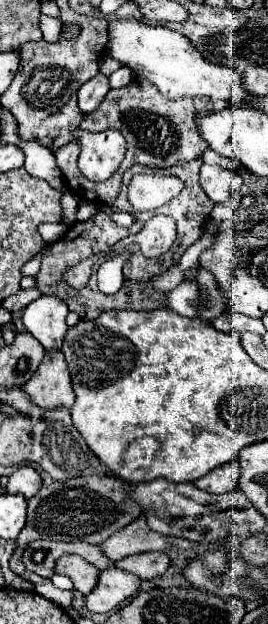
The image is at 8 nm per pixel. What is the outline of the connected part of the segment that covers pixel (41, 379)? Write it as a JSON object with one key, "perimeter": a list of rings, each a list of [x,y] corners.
{"perimeter":[[[63,352],[55,354],[55,358],[45,356],[39,370],[27,380],[27,384],[23,384],[23,392],[39,408],[69,410],[75,402],[75,394],[71,388],[71,378]]]}

